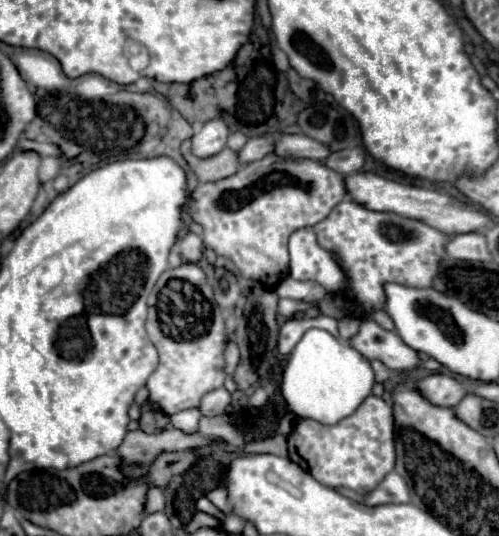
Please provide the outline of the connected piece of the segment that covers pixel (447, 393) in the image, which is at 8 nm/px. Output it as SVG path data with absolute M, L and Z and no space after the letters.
M431 374L423 380L417 380L415 388L431 404L447 406L447 408L455 408L461 402L461 398L467 394L465 386L461 386L455 378L447 374Z

